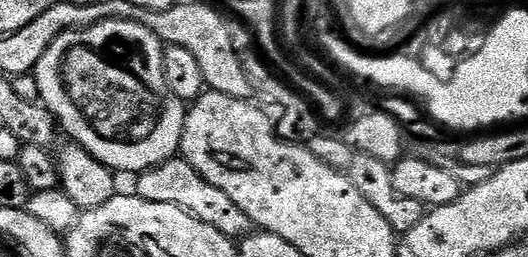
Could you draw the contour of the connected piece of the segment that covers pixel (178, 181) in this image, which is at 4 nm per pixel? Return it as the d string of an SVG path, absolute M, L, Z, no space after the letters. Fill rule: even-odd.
M181 156L169 158L151 170L142 171L137 175L136 182L138 182L137 197L156 204L176 204L181 210L196 216L204 224L212 224L212 228L228 235L229 238L238 240L251 233L250 217L234 203L232 196L216 188L216 184L208 184L208 180L204 180L204 176L200 176L200 172L196 172L196 168L192 168L192 164Z

